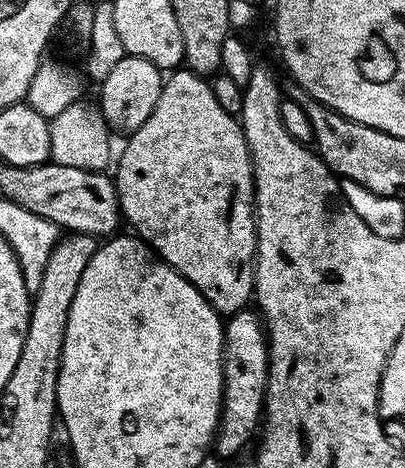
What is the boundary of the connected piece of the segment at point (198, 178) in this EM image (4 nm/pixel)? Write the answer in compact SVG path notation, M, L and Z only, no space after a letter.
M177 69L162 82L159 101L155 101L155 109L137 131L128 136L125 148L121 151L121 160L116 160L117 200L121 206L121 214L126 224L130 223L132 230L144 239L154 251L160 255L163 262L175 268L191 285L195 285L203 293L203 297L217 310L222 317L234 315L236 311L244 311L250 306L255 295L255 264L257 261L257 217L253 197L253 162L249 156L249 146L241 128L238 116L227 113L219 101L215 101L210 80L197 75L188 69Z

